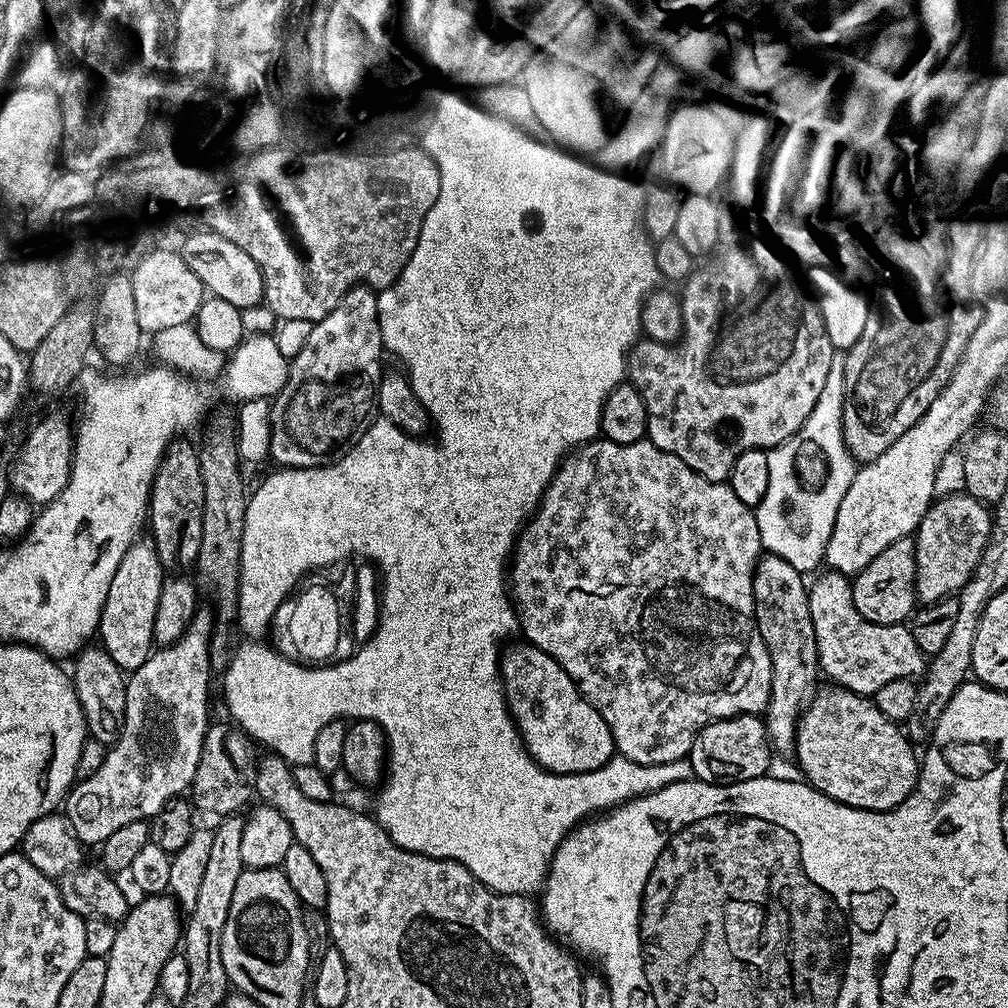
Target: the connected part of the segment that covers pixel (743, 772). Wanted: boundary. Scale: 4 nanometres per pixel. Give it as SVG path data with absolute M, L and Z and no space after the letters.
M759 715L731 716L707 724L696 733L690 753L693 777L706 784L737 784L758 778L769 771L772 756L774 749L768 742L768 732Z

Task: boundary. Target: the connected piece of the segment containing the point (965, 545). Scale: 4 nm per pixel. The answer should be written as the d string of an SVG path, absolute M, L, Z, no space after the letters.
M960 491L933 499L914 533L917 601L929 605L955 597L960 588L966 586L970 574L974 574L991 529L989 505L975 500L967 492Z

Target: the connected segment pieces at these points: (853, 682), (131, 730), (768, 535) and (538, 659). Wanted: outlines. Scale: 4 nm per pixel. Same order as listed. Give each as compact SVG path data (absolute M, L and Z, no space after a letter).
M824 570L824 573L813 584L811 581L808 588L808 605L810 618L814 622L814 638L820 659L819 671L823 675L825 672L831 683L839 684L841 688L848 688L860 696L871 697L878 690L882 690L886 682L923 677L926 671L926 657L914 642L911 627L904 624L875 624L862 618L862 614L858 614L854 606L852 580L843 572Z
M199 605L183 634L174 643L155 649L142 666L129 673L125 681L126 710L118 739L105 753L98 770L90 778L77 781L64 797L63 815L81 845L100 846L114 831L130 821L150 820L166 802L183 795L191 787L201 757L202 742L210 727L208 684L212 674L211 636L214 625L211 607Z
M836 358L803 426L767 451L768 486L762 502L754 510L761 547L790 563L801 574L809 574L821 565L838 506L856 476L858 466L845 446L841 430L843 405L844 364Z
M527 642L519 643L509 652L507 649L501 655L500 678L504 682L504 696L508 700L508 711L512 713L528 753L550 772L574 774L598 770L598 766L606 763L616 752L616 743L612 740L610 726L606 726L602 714L598 714L598 710L594 710L594 706L586 702L586 698L578 690L570 674L562 670L562 666L553 656Z

